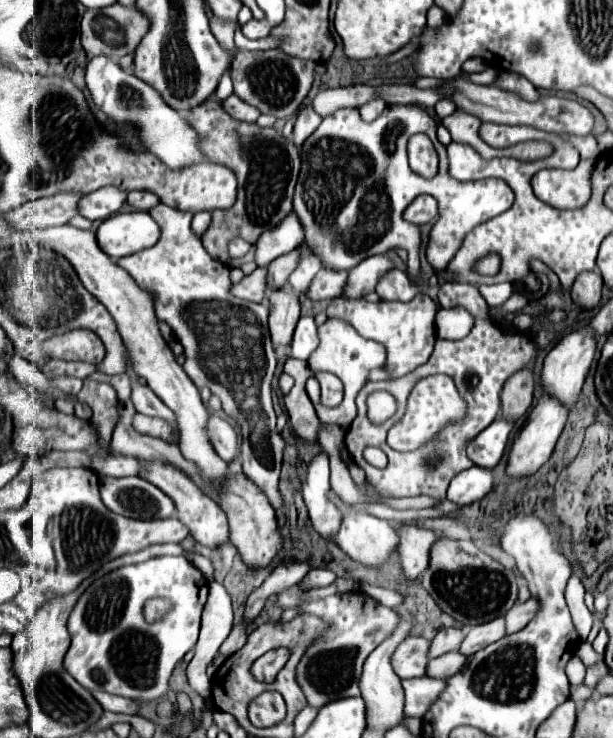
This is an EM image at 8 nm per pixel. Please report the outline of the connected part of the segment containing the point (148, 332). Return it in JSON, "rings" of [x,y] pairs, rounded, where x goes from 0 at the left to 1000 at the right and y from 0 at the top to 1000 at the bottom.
{"rings":[[[114,304],[104,306],[88,306],[62,314],[62,331],[72,336],[82,336],[95,344],[104,344],[121,366],[127,369],[137,390],[153,398],[179,423],[179,428],[192,439],[192,450],[199,461],[206,463],[206,472],[212,474],[212,488],[222,509],[235,512],[241,523],[251,528],[251,534],[290,561],[290,577],[294,577],[294,610],[297,615],[320,626],[330,645],[343,650],[346,659],[359,659],[365,645],[372,642],[372,629],[356,621],[349,607],[343,604],[343,596],[336,593],[336,569],[339,569],[339,556],[326,542],[326,531],[316,523],[316,518],[300,507],[297,496],[287,491],[287,482],[281,480],[277,469],[261,453],[258,444],[258,431],[251,425],[251,401],[232,390],[222,388],[215,374],[196,363],[189,355],[183,355],[160,333],[157,317],[147,312],[127,312]]]}

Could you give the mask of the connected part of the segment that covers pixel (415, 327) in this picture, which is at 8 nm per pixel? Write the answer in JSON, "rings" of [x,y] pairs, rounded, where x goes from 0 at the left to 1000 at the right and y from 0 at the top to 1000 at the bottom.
{"rings":[[[682,398],[669,409],[600,409],[594,404],[587,407],[542,407],[532,417],[535,431],[551,431],[568,436],[591,458],[613,461],[630,469],[633,485],[626,493],[626,501],[639,512],[653,512],[679,501],[682,496],[695,493],[711,463],[711,444],[708,444],[708,428],[711,428],[711,409],[695,401]]]}

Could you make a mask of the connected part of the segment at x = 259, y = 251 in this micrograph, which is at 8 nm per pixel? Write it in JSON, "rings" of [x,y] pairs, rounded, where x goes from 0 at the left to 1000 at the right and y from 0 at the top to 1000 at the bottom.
{"rings":[[[470,290],[454,306],[431,312],[418,328],[418,358],[437,360],[460,344],[483,339],[496,328],[496,312],[483,290]]]}

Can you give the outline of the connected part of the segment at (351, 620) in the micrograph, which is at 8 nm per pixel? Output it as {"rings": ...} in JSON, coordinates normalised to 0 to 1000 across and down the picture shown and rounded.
{"rings":[[[473,794],[460,805],[454,805],[454,818],[460,824],[489,821],[493,829],[522,835],[542,848],[525,864],[519,864],[502,878],[502,883],[486,900],[486,927],[499,940],[502,954],[512,959],[525,959],[529,954],[551,946],[584,943],[591,900],[600,892],[600,886],[643,856],[643,851],[649,848],[649,832],[639,824],[623,821],[620,816],[591,802],[542,805],[529,813],[506,813],[506,816],[493,816],[489,813],[493,805],[496,799],[489,799],[486,794]]]}

